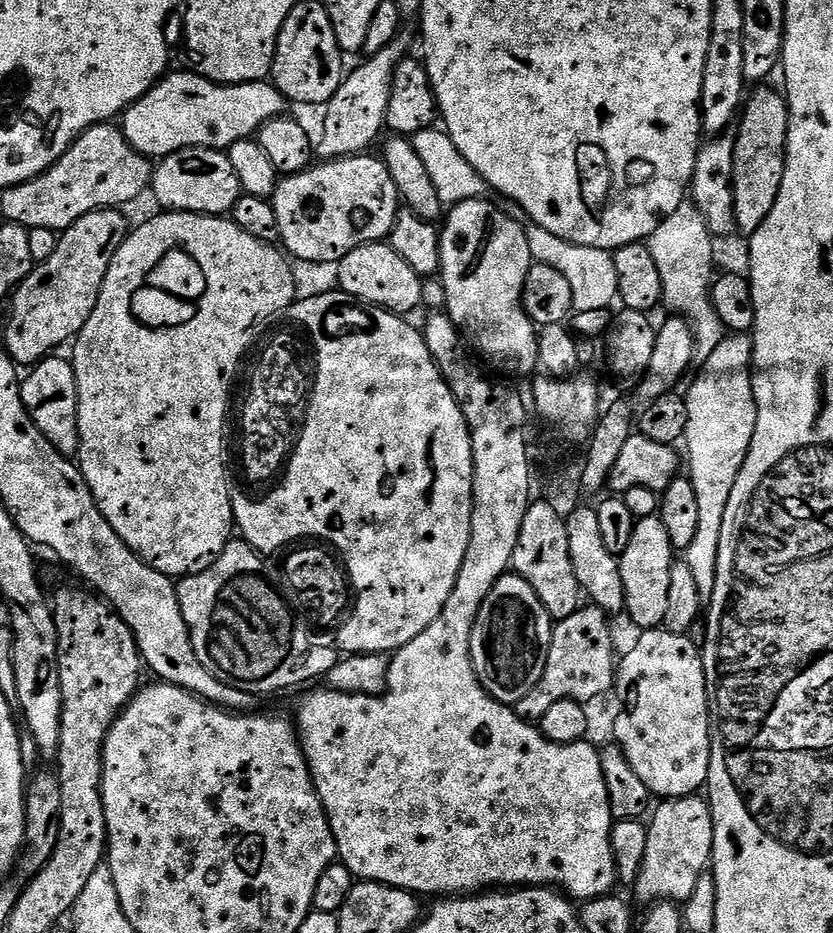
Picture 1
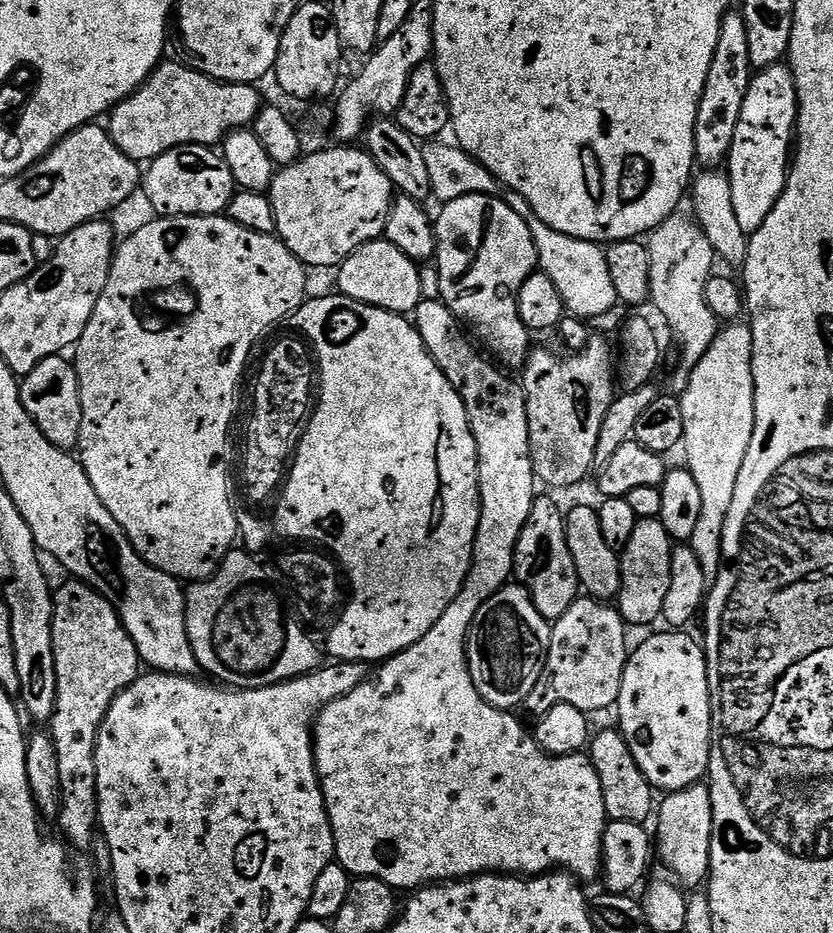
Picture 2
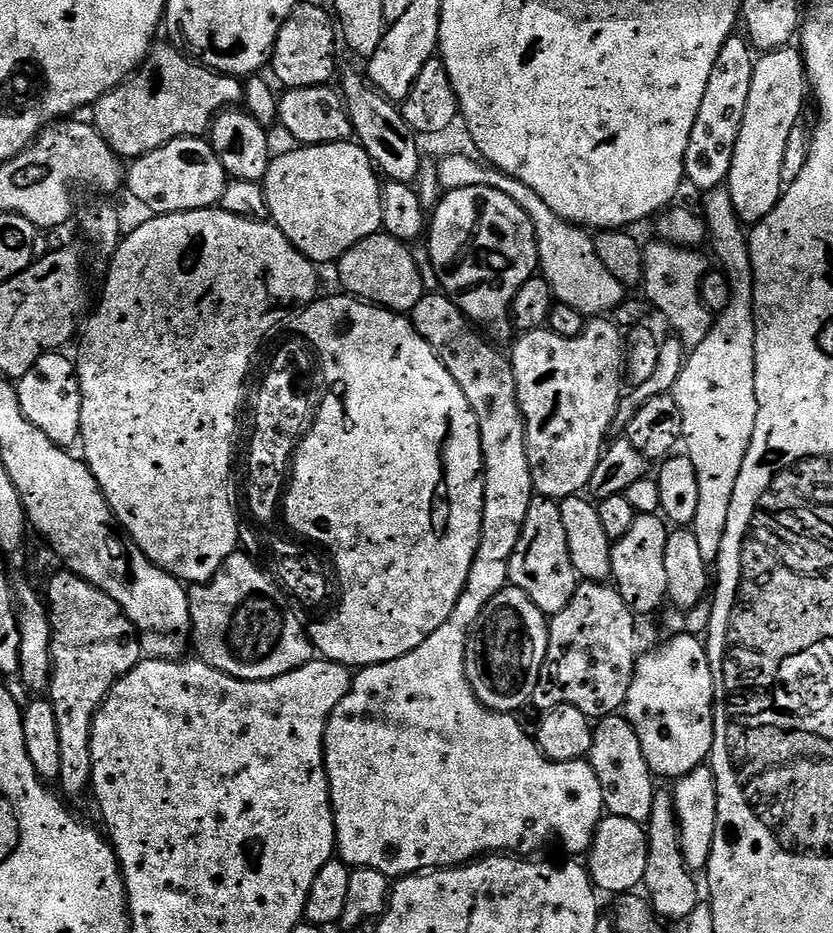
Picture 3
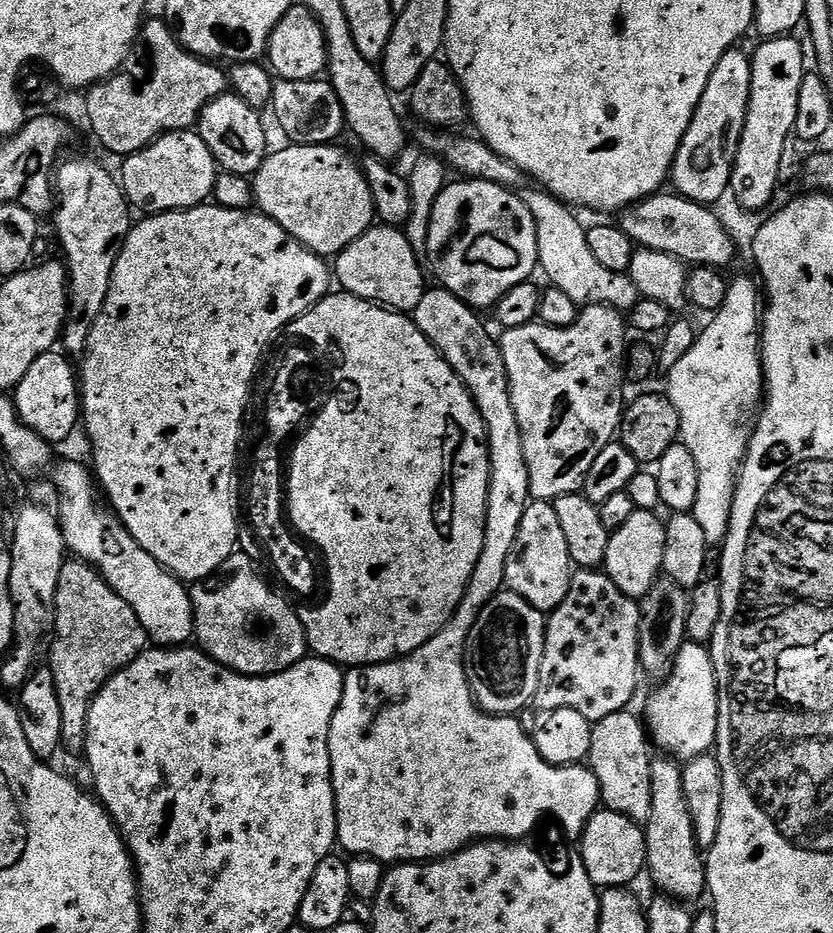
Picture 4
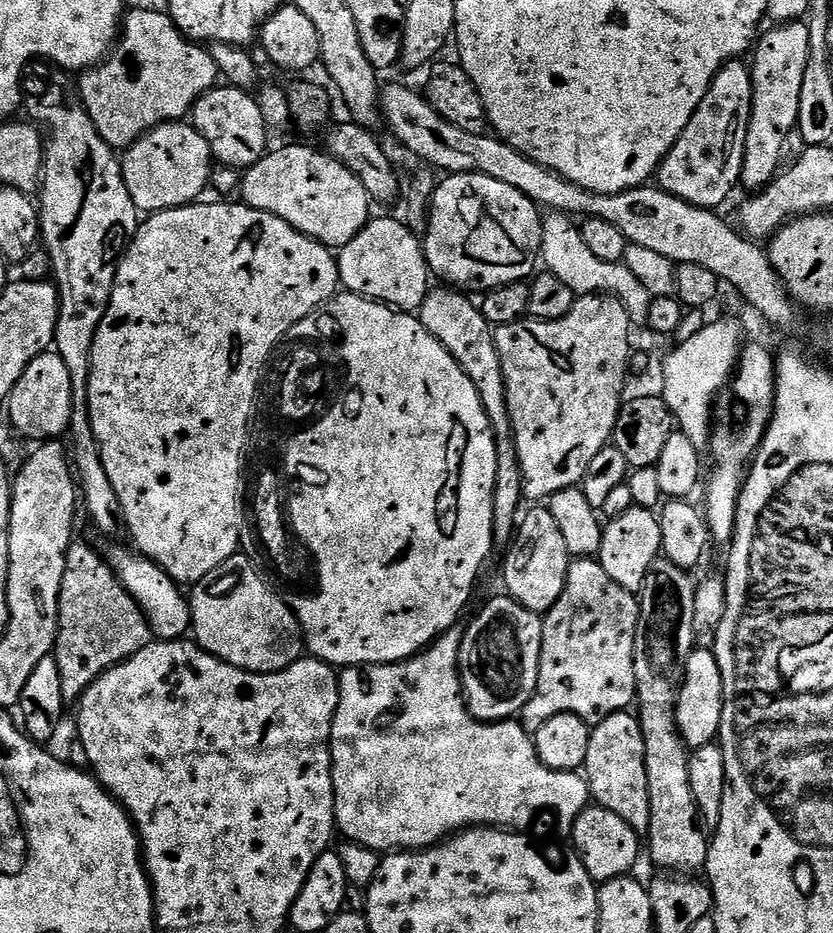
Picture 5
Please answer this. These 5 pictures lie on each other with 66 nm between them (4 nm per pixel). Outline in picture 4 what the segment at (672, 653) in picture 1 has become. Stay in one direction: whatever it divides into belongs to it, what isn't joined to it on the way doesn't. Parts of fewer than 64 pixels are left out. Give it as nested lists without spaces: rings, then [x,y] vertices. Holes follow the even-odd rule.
[[[685,642],[672,673],[665,676],[657,688],[660,689],[649,698],[642,711],[651,743],[677,762],[712,752],[717,747],[716,736],[718,740],[722,732],[722,721],[718,718],[718,686],[711,651],[705,645],[703,648],[700,644]]]

